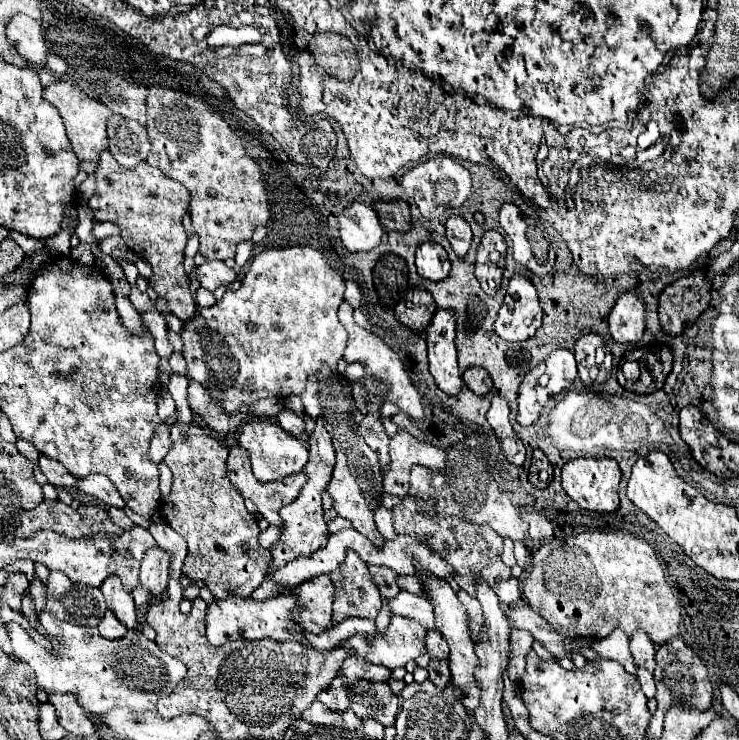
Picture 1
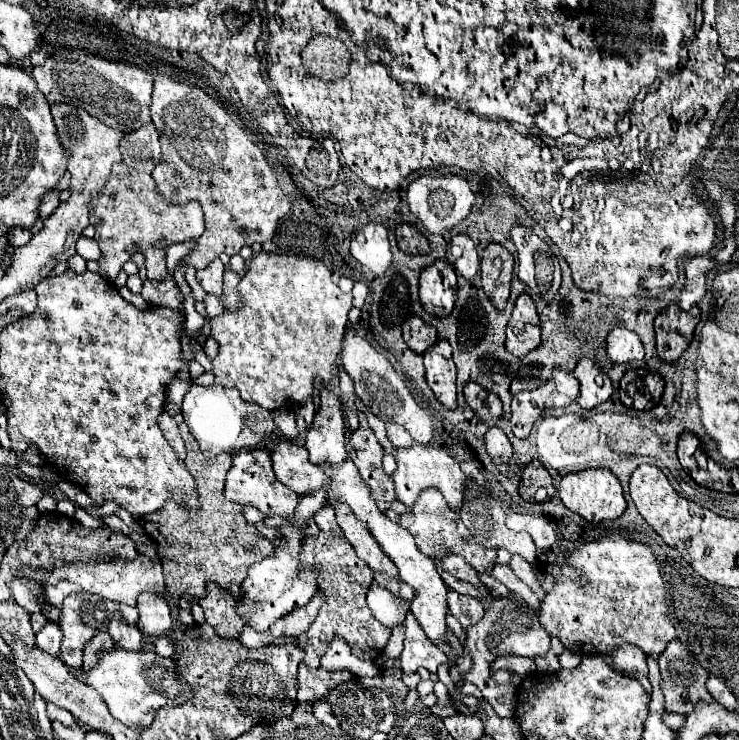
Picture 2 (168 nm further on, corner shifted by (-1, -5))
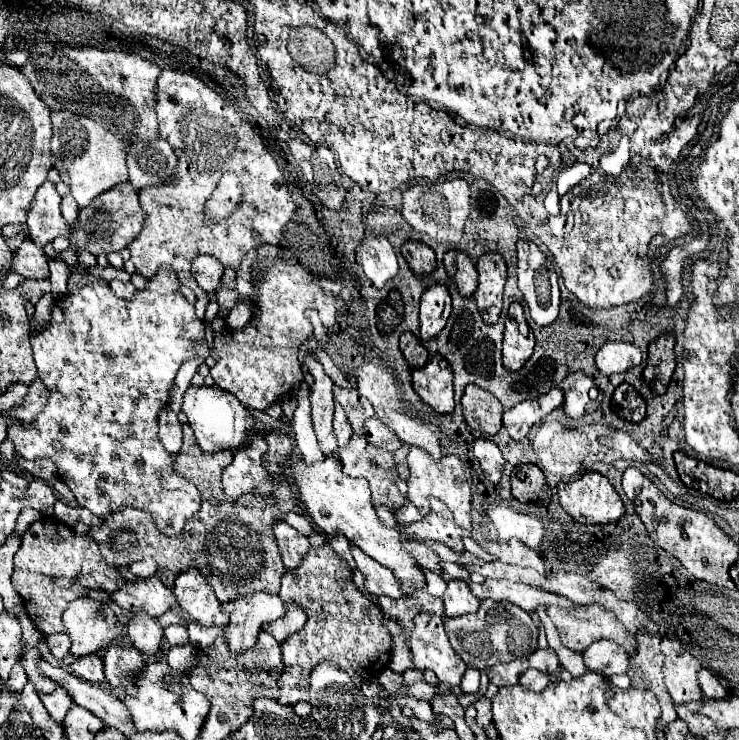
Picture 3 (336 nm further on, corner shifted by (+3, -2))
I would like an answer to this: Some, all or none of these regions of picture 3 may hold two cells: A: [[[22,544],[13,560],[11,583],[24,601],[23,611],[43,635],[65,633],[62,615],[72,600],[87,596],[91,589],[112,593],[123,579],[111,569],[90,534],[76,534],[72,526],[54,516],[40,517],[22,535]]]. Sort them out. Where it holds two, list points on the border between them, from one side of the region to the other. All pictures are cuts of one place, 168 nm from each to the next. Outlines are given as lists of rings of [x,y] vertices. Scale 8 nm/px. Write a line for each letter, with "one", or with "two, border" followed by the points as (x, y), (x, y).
A: one

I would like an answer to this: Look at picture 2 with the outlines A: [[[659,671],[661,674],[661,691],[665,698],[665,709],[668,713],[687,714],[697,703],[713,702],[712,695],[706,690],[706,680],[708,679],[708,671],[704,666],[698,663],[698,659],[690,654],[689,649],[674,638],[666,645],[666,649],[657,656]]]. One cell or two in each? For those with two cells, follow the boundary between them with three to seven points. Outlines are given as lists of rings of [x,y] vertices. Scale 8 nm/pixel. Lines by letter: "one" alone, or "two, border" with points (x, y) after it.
A: one

